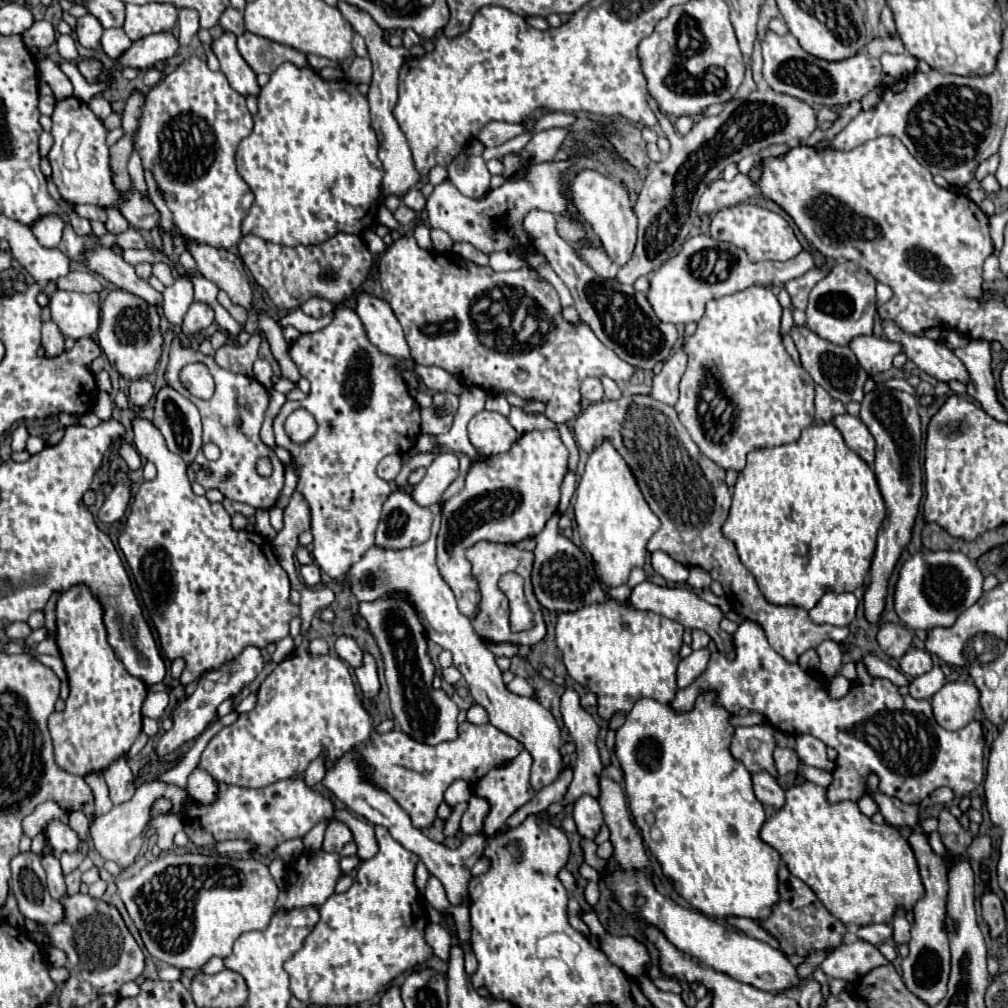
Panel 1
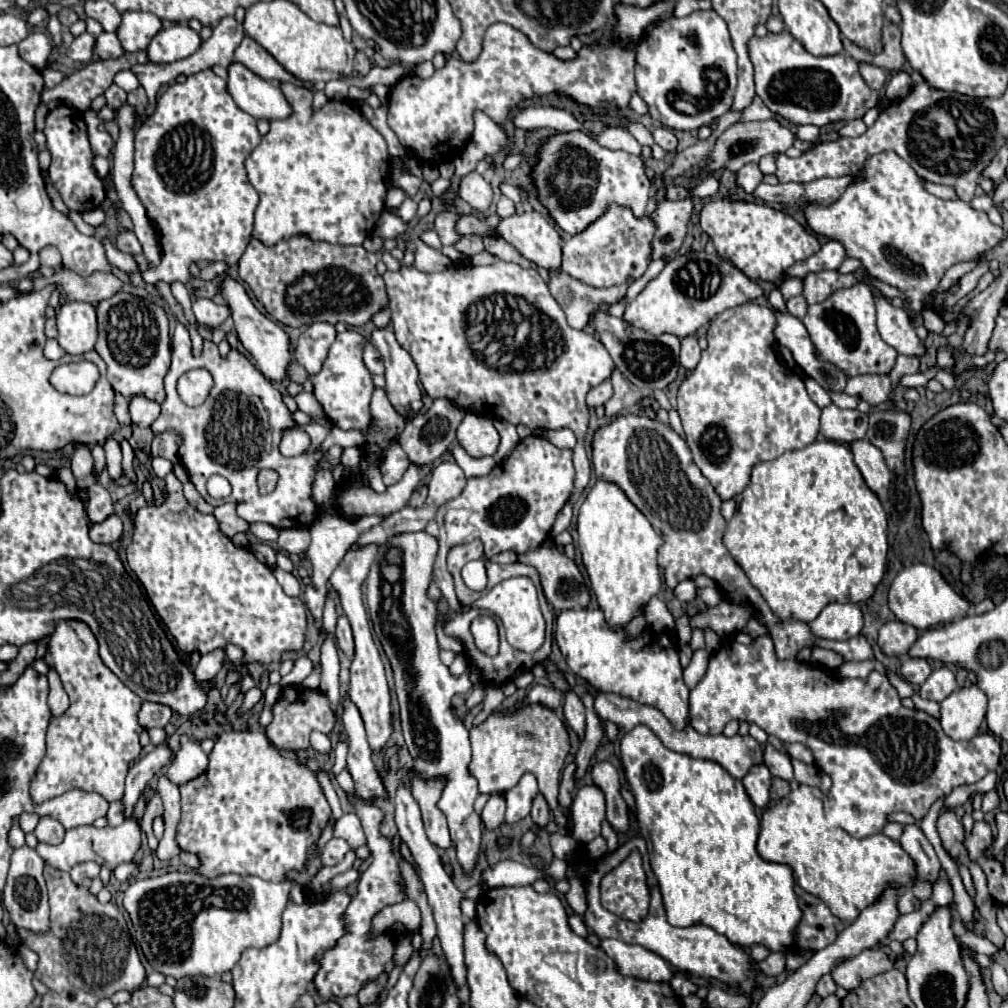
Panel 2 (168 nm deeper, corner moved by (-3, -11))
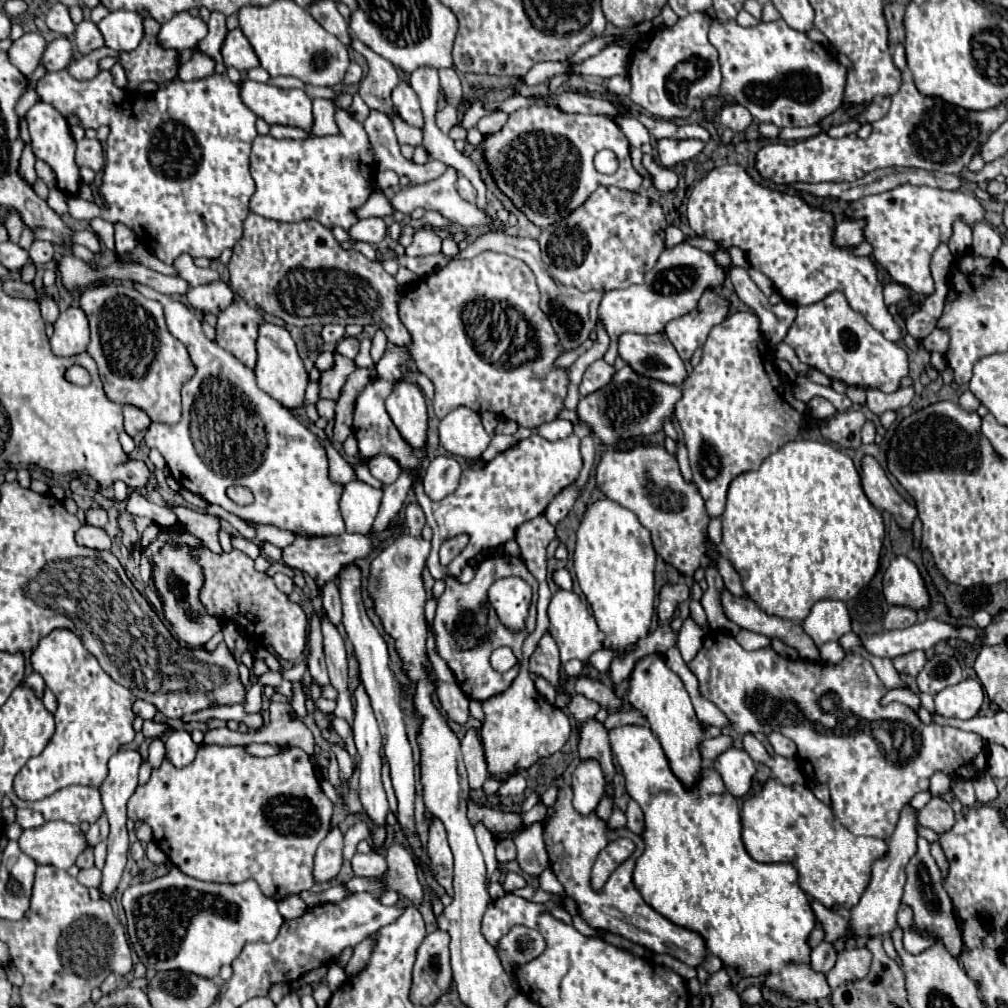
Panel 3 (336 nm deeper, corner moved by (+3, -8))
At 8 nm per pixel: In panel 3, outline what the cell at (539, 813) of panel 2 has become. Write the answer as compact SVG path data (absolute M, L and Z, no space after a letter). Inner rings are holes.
M539 823L531 825L523 833L519 833L513 841L517 845L515 861L519 863L519 867L531 877L539 877L549 867L549 857L545 851L541 825Z

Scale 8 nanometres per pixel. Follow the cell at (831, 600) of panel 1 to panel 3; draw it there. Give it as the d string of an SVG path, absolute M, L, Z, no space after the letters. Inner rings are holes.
M823 599L811 607L811 613L803 621L805 633L821 647L827 641L837 641L851 631L849 611L843 601Z

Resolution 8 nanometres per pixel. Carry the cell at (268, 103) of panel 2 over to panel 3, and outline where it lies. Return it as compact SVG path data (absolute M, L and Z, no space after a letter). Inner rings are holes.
M245 79L241 83L241 99L269 125L299 127L305 133L313 127L311 99L301 89L279 89Z

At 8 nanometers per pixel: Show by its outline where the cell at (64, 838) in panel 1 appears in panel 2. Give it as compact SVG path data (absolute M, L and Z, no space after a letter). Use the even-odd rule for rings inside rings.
M45 816L45 818L41 818L41 822L37 824L37 828L35 828L33 834L37 836L39 842L43 842L43 844L51 844L51 846L57 846L59 842L63 842L65 828L63 828L61 822L55 822L53 818Z

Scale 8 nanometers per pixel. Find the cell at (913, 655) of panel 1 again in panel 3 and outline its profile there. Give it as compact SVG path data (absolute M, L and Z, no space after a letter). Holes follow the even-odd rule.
M911 651L911 653L907 653L907 655L899 655L899 657L895 657L893 659L893 665L895 665L895 669L901 673L901 675L911 675L911 677L915 677L921 669L923 669L923 665L925 665L925 653L923 651Z

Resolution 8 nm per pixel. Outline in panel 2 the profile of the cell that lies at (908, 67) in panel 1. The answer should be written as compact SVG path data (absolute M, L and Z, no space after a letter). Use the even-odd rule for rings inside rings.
M861 64L859 70L861 70L861 76L869 82L871 88L883 88L883 80L885 80L887 76L885 76L885 72L883 72L881 68L869 66L869 64Z

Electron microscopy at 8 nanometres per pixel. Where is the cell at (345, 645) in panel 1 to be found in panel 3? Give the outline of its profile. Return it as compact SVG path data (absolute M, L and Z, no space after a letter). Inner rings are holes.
M329 581L321 587L321 601L323 601L323 609L327 611L329 619L335 625L339 625L341 623L341 599L339 599L339 589L335 581Z

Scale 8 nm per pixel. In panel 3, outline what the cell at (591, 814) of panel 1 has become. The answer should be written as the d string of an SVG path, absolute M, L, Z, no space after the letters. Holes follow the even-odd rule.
M585 759L573 771L573 807L581 815L589 815L605 793L605 775L597 759Z

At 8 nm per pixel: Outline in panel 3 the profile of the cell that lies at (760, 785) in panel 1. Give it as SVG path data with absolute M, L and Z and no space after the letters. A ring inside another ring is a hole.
M729 747L729 751L723 751L711 765L723 779L725 789L733 795L733 797L745 797L749 787L751 787L751 779L755 775L755 763L753 759L749 759L749 755L745 755L743 749L737 747Z

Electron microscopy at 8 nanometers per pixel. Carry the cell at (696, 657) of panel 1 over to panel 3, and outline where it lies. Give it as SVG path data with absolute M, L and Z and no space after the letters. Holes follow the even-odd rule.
M691 617L683 621L683 627L679 629L679 639L677 639L677 649L681 651L681 657L685 661L691 661L697 651L703 645L703 637L705 637L705 629L701 625L697 625Z

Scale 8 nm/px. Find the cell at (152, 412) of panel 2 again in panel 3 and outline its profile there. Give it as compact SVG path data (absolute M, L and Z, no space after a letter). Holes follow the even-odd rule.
M133 405L123 407L123 417L125 417L125 433L131 437L135 437L137 433L141 433L151 425L151 419L147 417L147 413L143 413Z

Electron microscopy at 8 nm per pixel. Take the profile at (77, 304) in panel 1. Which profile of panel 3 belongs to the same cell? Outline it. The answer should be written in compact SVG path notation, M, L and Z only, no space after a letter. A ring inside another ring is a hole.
M67 307L55 321L55 333L51 337L51 351L57 357L79 355L89 345L87 317L79 307Z

